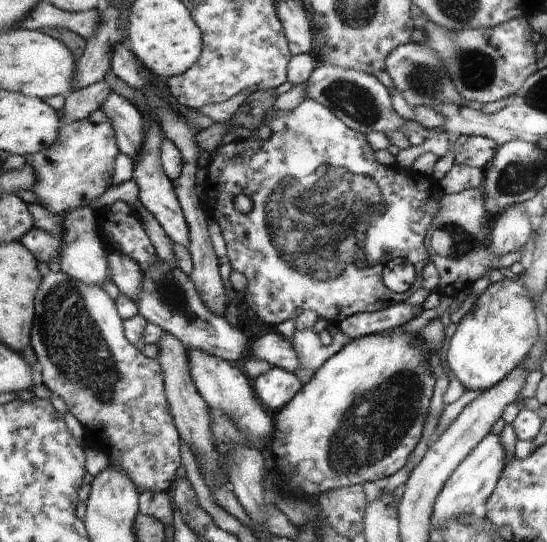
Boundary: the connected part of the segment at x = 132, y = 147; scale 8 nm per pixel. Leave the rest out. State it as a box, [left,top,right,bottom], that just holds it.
[99,91,146,160]

